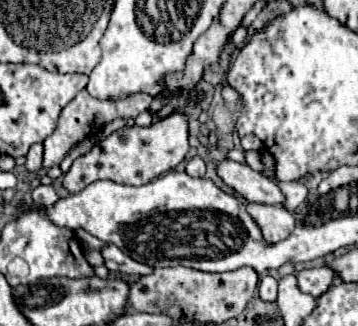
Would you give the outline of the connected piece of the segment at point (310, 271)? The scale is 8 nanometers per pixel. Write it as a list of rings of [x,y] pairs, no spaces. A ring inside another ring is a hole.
[[[318,266],[318,268],[306,268],[302,272],[298,272],[298,288],[304,294],[312,294],[312,296],[320,296],[328,290],[330,282],[332,282],[332,268],[330,266]]]

